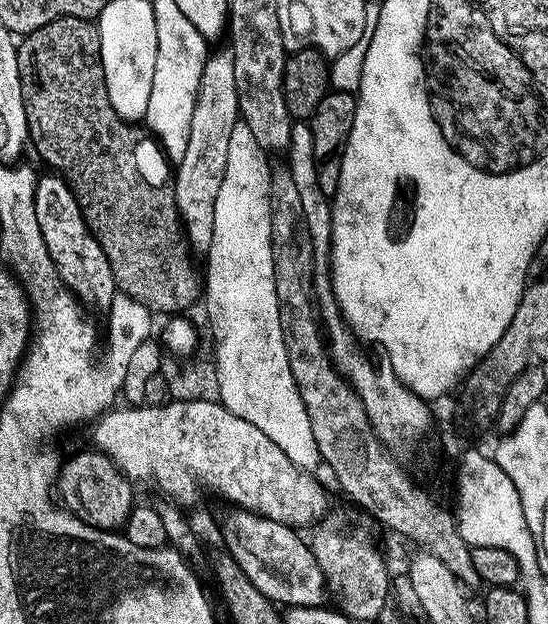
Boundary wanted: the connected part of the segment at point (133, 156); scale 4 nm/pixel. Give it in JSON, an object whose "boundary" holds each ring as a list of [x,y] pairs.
{"boundary":[[[59,17],[42,27],[38,31],[27,34],[19,42],[16,50],[18,55],[18,71],[22,79],[24,88],[24,103],[28,106],[28,132],[30,134],[31,144],[36,145],[36,153],[49,165],[51,172],[62,178],[68,184],[72,194],[78,199],[82,215],[90,227],[90,231],[98,239],[102,251],[106,251],[106,259],[110,263],[110,271],[114,271],[117,290],[134,299],[138,299],[142,304],[151,307],[153,310],[165,309],[165,314],[180,315],[195,303],[199,297],[202,297],[202,281],[196,278],[196,273],[192,270],[192,261],[188,258],[190,254],[189,246],[186,244],[186,238],[182,232],[180,215],[176,212],[175,192],[160,193],[164,189],[164,184],[170,181],[170,165],[166,160],[166,154],[160,148],[159,141],[149,135],[143,128],[133,127],[129,122],[124,121],[110,107],[110,99],[106,91],[106,79],[104,78],[104,68],[100,62],[100,30],[87,17]]]}

